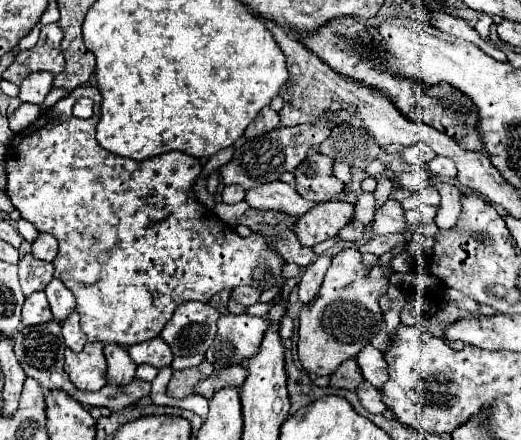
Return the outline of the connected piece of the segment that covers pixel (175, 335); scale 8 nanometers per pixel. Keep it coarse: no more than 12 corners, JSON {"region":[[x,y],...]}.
{"region":[[181,304],[159,334],[175,356],[205,354],[221,312]]}

